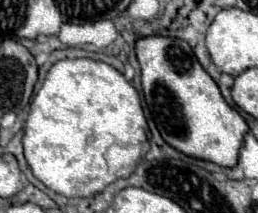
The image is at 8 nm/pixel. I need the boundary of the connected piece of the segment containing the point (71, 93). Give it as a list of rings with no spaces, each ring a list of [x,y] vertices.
[[[62,59],[52,65],[40,91],[30,103],[30,113],[24,125],[24,157],[34,177],[42,181],[48,189],[64,197],[92,197],[104,191],[106,185],[118,179],[118,175],[108,171],[104,153],[112,143],[118,145],[144,145],[146,137],[146,117],[142,111],[140,95],[114,67],[94,61],[94,59]]]

